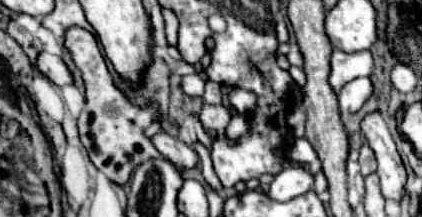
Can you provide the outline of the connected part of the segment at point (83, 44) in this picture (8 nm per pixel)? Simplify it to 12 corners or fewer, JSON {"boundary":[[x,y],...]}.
{"boundary":[[91,32],[65,46],[83,72],[79,116],[91,162],[115,184],[157,154],[145,128],[157,106],[135,108],[115,88]]}

